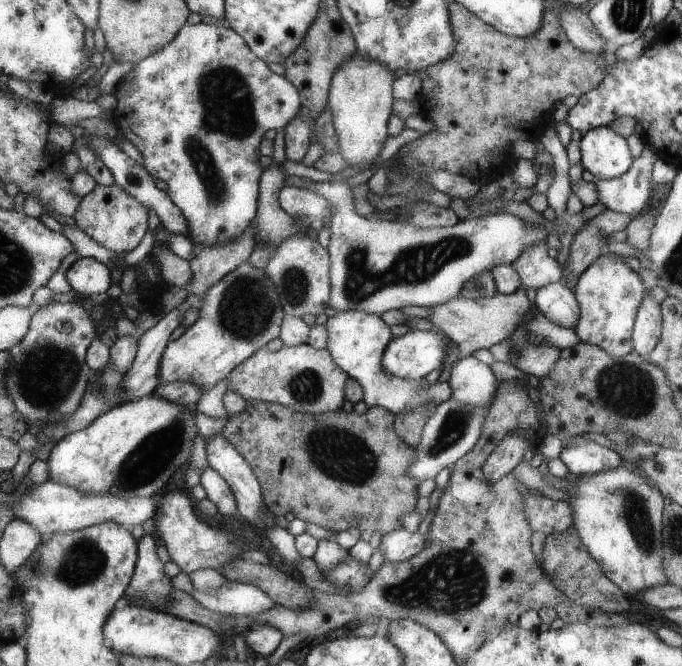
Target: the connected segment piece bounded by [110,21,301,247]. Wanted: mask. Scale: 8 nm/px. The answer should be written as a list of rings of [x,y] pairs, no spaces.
[[[200,21],[196,24],[183,25],[174,36],[173,41],[158,50],[157,53],[150,54],[149,57],[136,62],[116,83],[113,93],[116,98],[116,106],[111,110],[110,117],[119,133],[141,153],[142,166],[149,171],[153,178],[159,178],[167,185],[167,196],[189,222],[188,238],[192,244],[210,247],[234,241],[251,224],[252,218],[257,216],[255,214],[255,208],[258,208],[257,180],[261,174],[261,168],[257,164],[257,158],[260,157],[260,154],[257,154],[257,148],[260,148],[259,140],[271,126],[285,126],[295,118],[296,110],[298,114],[301,104],[298,89],[283,75],[277,75],[269,70],[263,60],[254,54],[254,51],[246,45],[246,41],[240,35],[235,34],[234,30]]]

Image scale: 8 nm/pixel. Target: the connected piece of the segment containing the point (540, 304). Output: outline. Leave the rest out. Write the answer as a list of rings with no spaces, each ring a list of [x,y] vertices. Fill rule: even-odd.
[[[557,281],[538,287],[533,301],[534,306],[553,324],[573,328],[580,313],[574,292]]]

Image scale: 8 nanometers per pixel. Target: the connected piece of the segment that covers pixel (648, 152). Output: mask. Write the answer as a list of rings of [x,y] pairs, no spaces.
[[[644,145],[642,151],[635,157],[634,164],[618,177],[596,180],[594,182],[597,202],[602,204],[607,211],[615,211],[621,214],[632,214],[633,216],[641,213],[641,208],[645,206],[651,190],[651,169],[653,163],[658,159],[653,147]]]

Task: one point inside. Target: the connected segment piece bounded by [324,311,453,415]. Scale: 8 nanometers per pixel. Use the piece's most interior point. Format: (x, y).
(356, 340)

